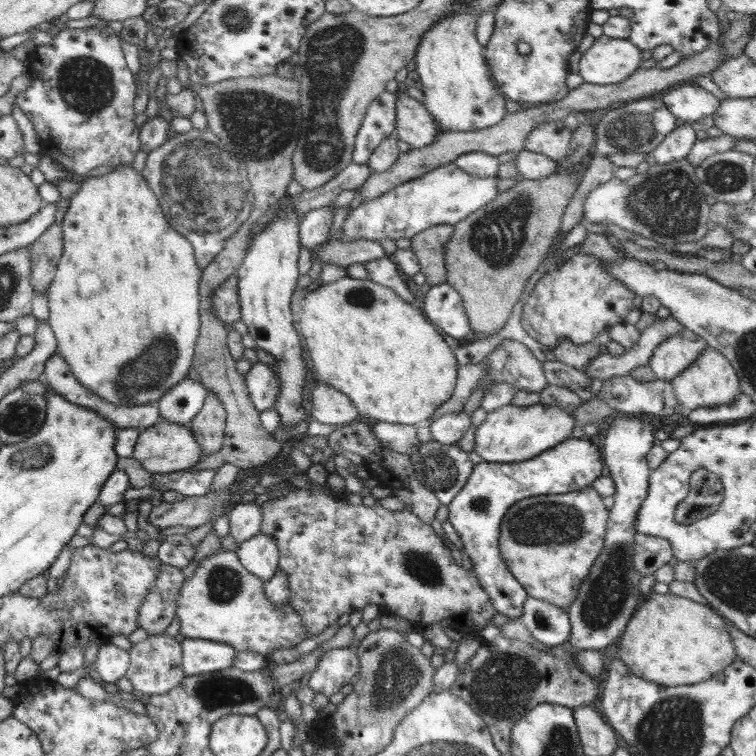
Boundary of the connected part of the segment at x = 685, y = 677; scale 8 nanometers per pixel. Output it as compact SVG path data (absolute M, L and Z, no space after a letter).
M652 592L628 621L616 653L634 675L659 685L691 685L720 674L736 659L726 621L712 607L670 592Z

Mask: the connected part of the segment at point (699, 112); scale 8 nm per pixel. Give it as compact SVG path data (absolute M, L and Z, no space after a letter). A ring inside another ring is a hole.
M686 82L672 87L662 95L666 108L676 117L691 124L713 115L720 100L708 90L694 82Z

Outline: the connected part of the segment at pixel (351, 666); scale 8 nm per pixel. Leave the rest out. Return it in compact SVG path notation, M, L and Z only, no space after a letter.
M348 647L332 648L318 659L318 665L308 674L308 686L316 694L332 696L340 692L359 672L359 658L355 651Z

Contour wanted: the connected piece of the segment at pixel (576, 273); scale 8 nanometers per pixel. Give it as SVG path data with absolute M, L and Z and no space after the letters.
M580 252L538 280L524 304L522 327L550 350L565 338L574 344L588 344L599 333L624 323L635 308L634 298L636 294L613 278L600 258Z

